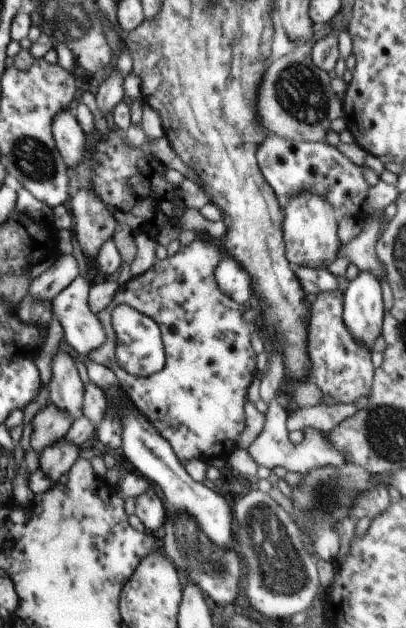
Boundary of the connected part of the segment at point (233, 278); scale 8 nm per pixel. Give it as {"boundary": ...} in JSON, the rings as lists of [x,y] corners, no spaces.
{"boundary":[[[224,256],[214,270],[214,278],[220,292],[238,304],[248,305],[254,296],[250,274],[234,258]]]}

